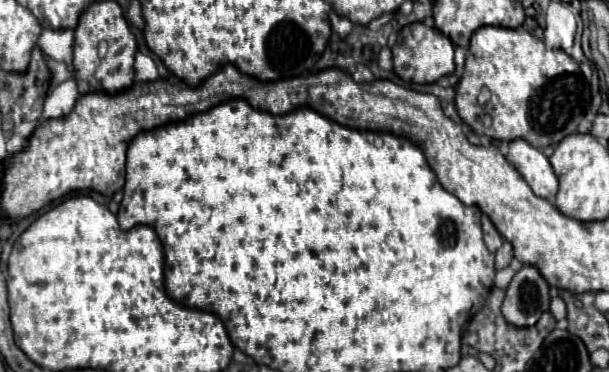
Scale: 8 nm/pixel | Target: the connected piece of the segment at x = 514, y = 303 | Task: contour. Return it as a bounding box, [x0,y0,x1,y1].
[501,266,549,328]

